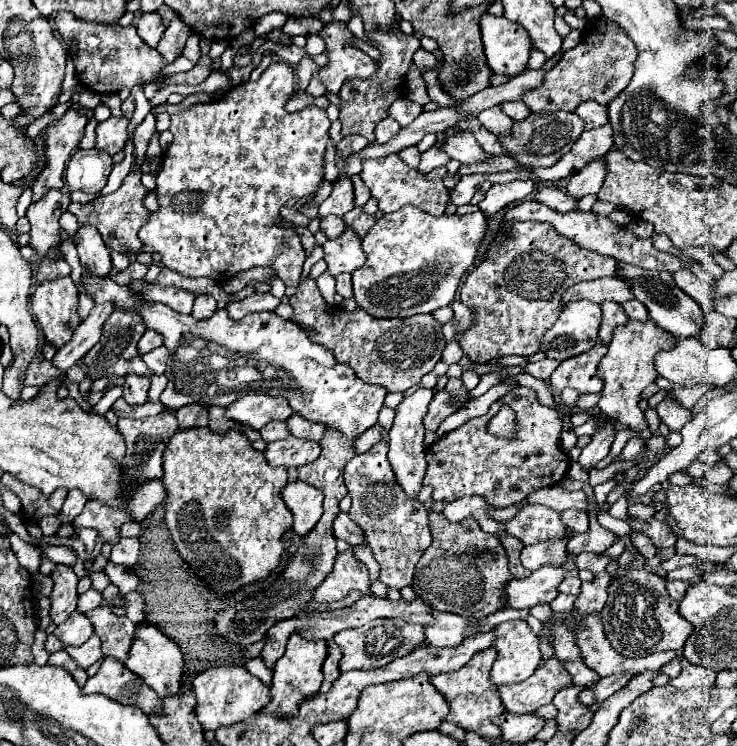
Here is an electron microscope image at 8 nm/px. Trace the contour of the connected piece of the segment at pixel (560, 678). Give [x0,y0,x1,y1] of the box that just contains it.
[499,656,571,714]

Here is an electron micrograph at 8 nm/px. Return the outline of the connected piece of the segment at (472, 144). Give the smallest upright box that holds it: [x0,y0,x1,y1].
[435,130,487,164]

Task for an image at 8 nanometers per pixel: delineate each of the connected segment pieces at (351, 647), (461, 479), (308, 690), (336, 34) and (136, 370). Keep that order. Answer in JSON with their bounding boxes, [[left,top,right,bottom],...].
[[333,620,425,672],[423,386,571,508],[263,634,327,716],[317,22,377,94],[81,312,153,380]]

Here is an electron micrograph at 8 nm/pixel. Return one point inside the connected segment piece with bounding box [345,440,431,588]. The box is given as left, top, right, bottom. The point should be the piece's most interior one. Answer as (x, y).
(397, 531)

